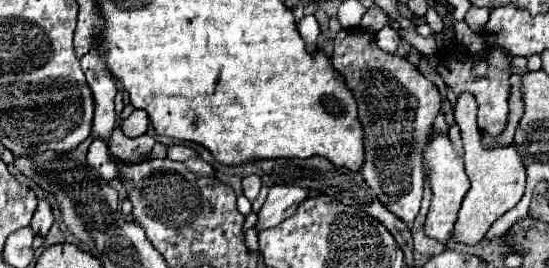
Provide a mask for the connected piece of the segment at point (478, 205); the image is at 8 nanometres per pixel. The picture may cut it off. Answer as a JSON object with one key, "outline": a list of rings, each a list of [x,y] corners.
{"outline":[[[459,94],[457,104],[453,108],[455,122],[461,130],[461,138],[465,144],[465,172],[471,180],[471,188],[463,198],[463,206],[459,210],[459,218],[453,230],[453,240],[465,244],[477,244],[487,234],[489,226],[501,218],[507,210],[511,210],[525,192],[525,166],[521,156],[513,146],[501,148],[483,148],[477,124],[477,102],[471,94]]]}

